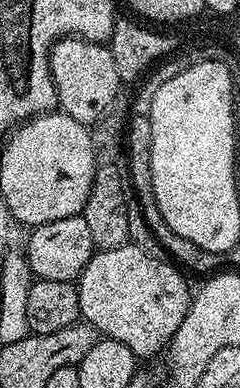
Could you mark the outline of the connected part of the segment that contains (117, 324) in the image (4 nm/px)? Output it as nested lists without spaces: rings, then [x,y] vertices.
[[[134,244],[97,250],[76,284],[81,320],[97,329],[103,338],[124,343],[135,358],[142,359],[154,357],[169,346],[180,323],[184,323],[184,315],[188,315],[192,285],[190,289],[187,274],[177,264],[161,256],[153,257]]]

